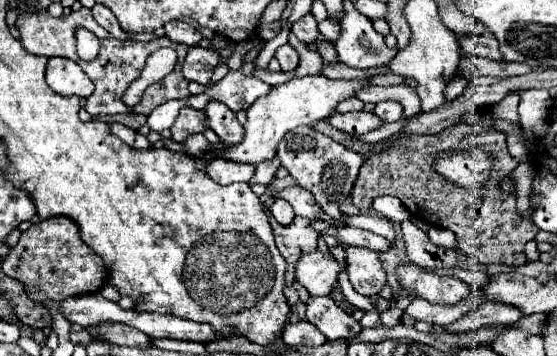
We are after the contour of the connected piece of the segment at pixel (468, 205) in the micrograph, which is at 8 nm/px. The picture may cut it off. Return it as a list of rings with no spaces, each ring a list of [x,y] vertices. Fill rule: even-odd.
[[[327,119],[317,121],[315,129],[367,155],[365,165],[361,167],[353,193],[351,193],[351,201],[355,207],[369,209],[375,197],[393,195],[401,199],[411,219],[429,221],[431,217],[431,227],[453,231],[457,237],[457,247],[465,251],[467,255],[475,257],[477,261],[501,263],[509,267],[519,267],[527,263],[525,243],[535,239],[537,227],[533,219],[523,219],[517,215],[517,197],[499,189],[499,181],[517,167],[517,161],[507,151],[505,135],[501,131],[489,131],[483,125],[459,123],[445,129],[445,133],[403,137],[401,141],[397,141],[397,145],[391,145],[383,153],[371,153],[373,145],[365,145],[361,141],[349,139],[351,135],[341,133],[339,129],[333,129]],[[477,145],[479,147],[483,145],[483,149],[493,149],[493,153],[497,153],[497,157],[493,159],[493,177],[489,185],[483,189],[483,193],[479,195],[479,199],[477,199],[477,193],[469,193],[469,189],[449,185],[449,181],[445,181],[443,177],[437,177],[437,173],[433,173],[433,167],[431,167],[433,155],[445,149],[473,149]]]

